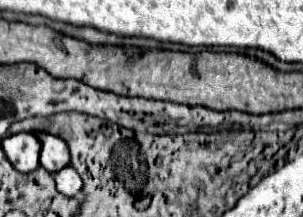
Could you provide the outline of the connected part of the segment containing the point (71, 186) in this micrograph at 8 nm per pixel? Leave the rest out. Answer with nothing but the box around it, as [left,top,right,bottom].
[54,166,82,198]

